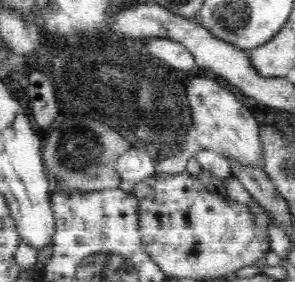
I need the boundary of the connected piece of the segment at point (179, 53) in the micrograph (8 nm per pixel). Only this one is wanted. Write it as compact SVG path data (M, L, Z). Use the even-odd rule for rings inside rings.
M151 38L141 42L147 56L164 63L169 68L195 71L197 65L183 44L166 38Z

